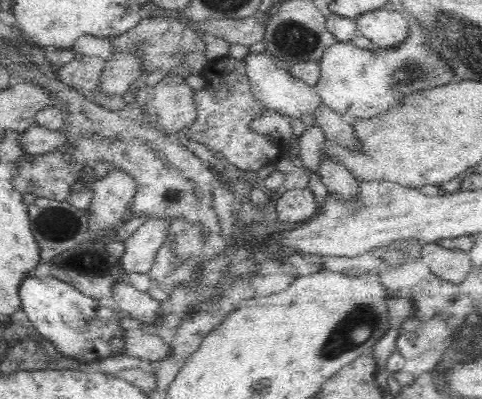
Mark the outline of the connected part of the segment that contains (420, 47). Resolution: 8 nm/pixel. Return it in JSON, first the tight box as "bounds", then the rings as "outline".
{"bounds":[315,18,456,120],"outline":[[[411,18],[408,20],[408,36],[402,44],[392,48],[360,48],[352,41],[337,42],[328,46],[319,60],[321,75],[315,85],[315,91],[323,103],[333,111],[350,120],[369,119],[387,113],[401,105],[401,101],[425,89],[441,87],[456,81],[455,71],[443,56],[431,48],[425,30],[421,24]]]}

